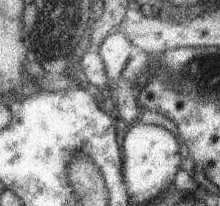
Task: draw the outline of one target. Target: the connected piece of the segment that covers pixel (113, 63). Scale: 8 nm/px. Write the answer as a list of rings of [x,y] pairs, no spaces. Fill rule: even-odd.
[[[113,31],[100,43],[97,52],[104,63],[104,71],[109,84],[114,85],[120,79],[120,73],[127,64],[133,48],[134,46],[122,33]]]

